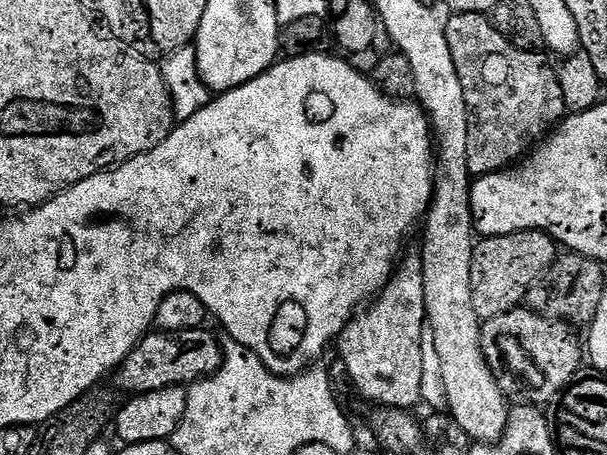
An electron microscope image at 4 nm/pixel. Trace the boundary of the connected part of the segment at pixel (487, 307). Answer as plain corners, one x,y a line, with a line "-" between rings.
528,229
522,233
478,240
473,246
473,258
471,259
471,307
475,309
477,318
484,323
495,319
495,315
510,313
511,310
518,308
528,298
529,292
549,272
558,256
557,242
540,229

